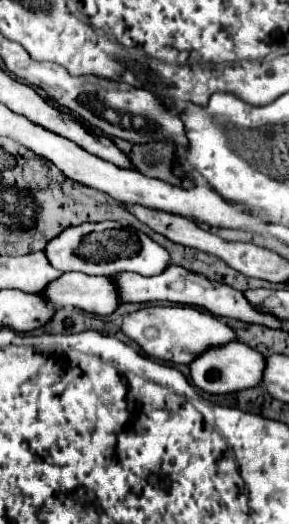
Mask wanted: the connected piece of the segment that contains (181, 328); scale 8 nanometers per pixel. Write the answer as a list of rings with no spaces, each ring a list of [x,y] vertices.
[[[148,307],[124,315],[122,331],[130,339],[134,339],[148,355],[176,365],[190,365],[204,351],[238,341],[236,333],[228,325],[224,325],[210,313],[202,313],[192,307]]]

